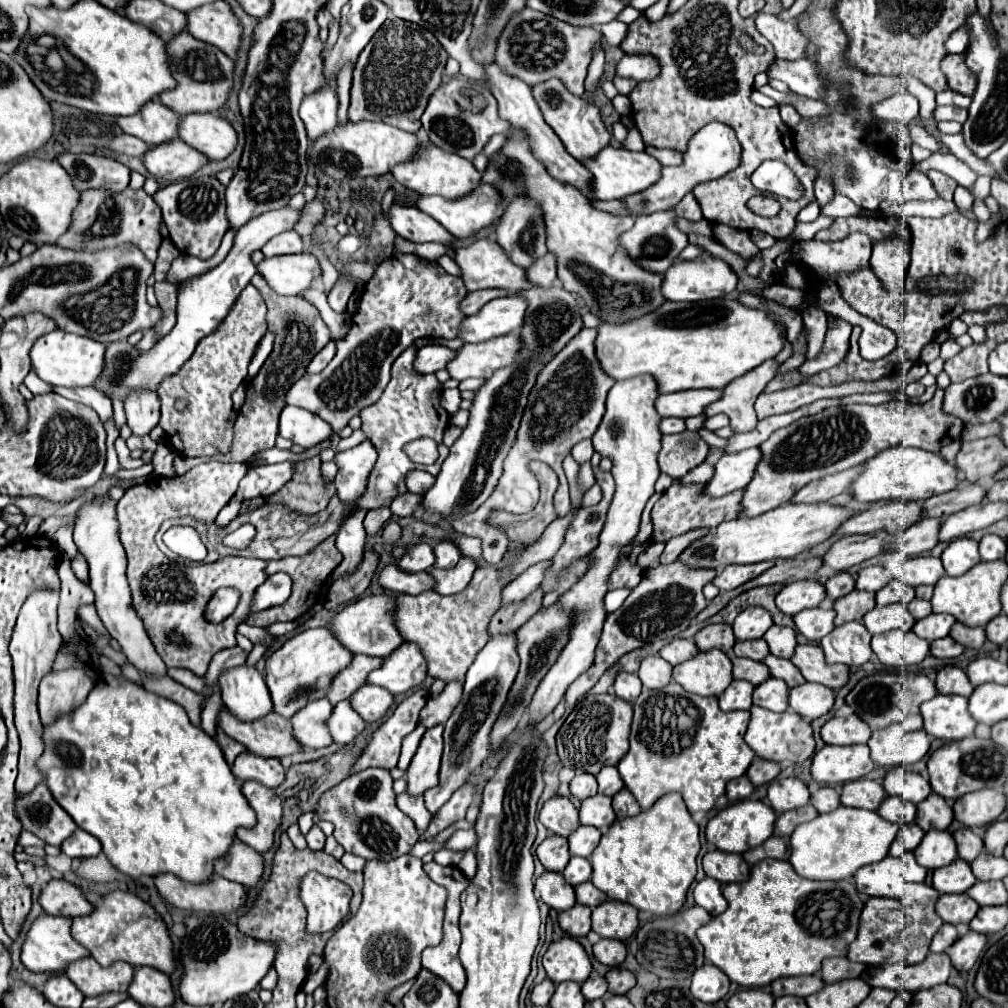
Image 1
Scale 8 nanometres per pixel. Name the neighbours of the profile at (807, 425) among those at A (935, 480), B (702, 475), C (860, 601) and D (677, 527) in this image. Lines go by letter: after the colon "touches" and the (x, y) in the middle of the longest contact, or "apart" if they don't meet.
A: touches (904, 446)
B: apart
C: apart
D: touches (741, 503)

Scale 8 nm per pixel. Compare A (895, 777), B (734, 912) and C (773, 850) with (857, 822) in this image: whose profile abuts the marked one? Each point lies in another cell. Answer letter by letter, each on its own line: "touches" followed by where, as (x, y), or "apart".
A: apart
B: touches (814, 879)
C: touches (788, 847)

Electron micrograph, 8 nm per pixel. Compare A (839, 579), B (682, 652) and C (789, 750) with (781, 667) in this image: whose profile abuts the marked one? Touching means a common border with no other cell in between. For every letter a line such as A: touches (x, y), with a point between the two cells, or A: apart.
A: apart
B: apart
C: apart

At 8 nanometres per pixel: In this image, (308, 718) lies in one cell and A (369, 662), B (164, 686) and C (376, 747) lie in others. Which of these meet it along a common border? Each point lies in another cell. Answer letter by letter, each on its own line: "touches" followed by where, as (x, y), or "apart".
A: touches (330, 701)
B: apart
C: apart

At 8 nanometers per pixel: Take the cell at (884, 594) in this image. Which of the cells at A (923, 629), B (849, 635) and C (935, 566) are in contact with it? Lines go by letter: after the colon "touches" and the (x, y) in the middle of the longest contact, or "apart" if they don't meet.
A: apart
B: apart
C: touches (911, 586)

